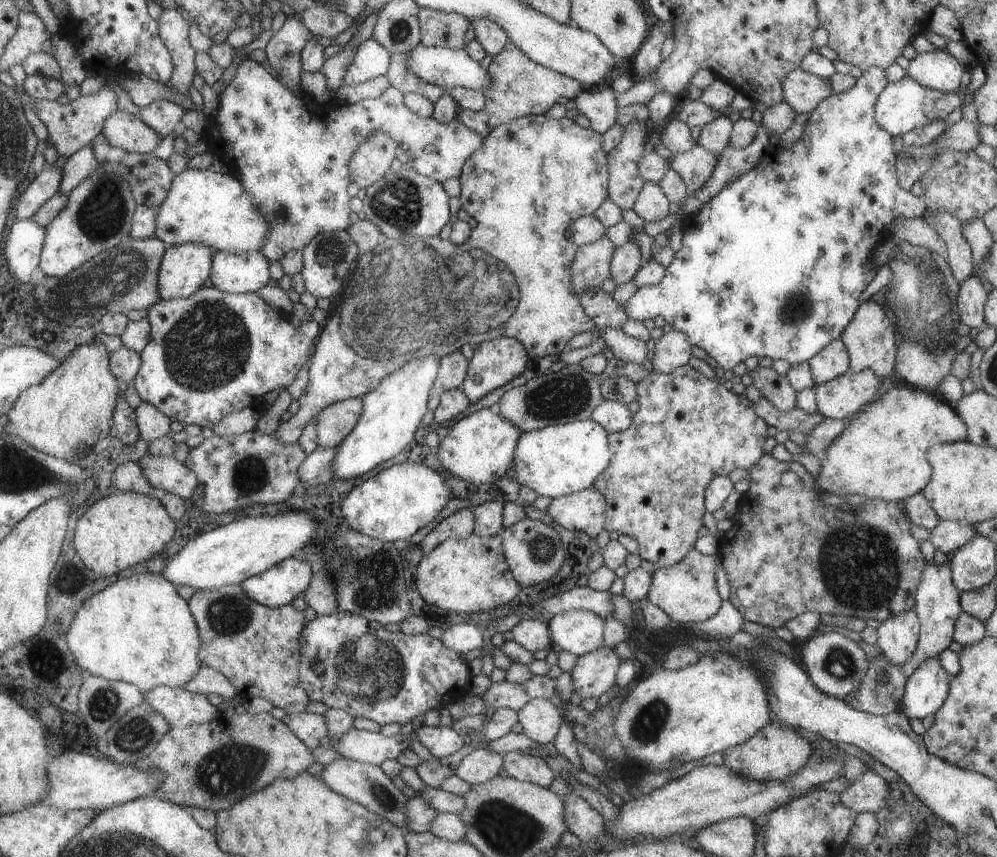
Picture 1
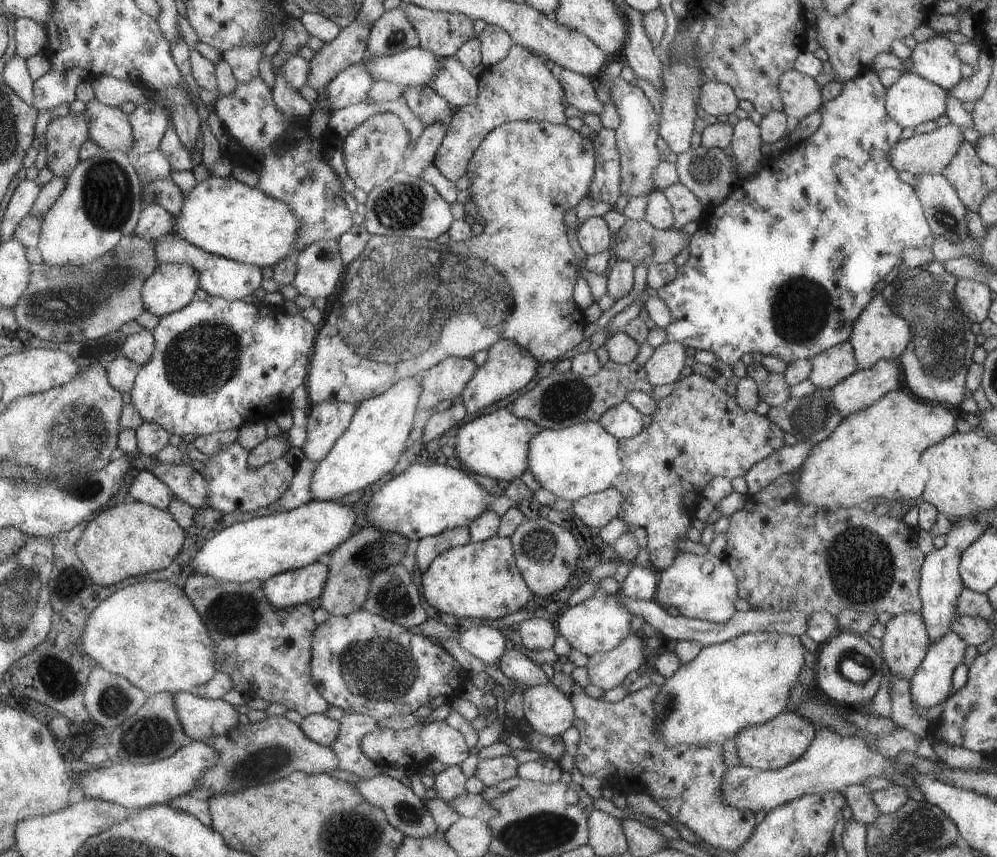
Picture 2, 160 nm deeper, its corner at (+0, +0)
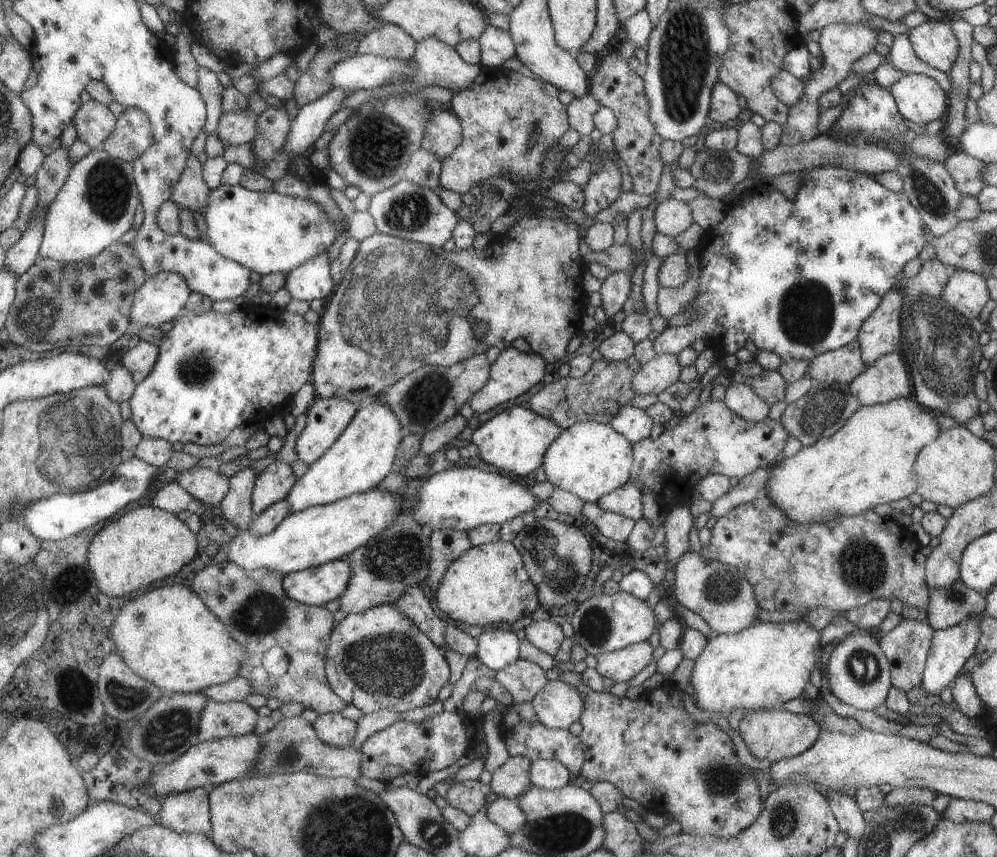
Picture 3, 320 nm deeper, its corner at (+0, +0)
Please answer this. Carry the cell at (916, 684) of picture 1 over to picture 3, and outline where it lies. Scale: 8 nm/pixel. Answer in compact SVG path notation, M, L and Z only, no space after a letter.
M975 615L960 620L953 627L946 629L937 629L933 632L933 638L930 640L930 650L926 658L924 671L922 672L922 684L919 686L925 690L927 695L932 693L939 694L939 691L949 684L953 678L957 678L957 673L965 664L965 661L971 654L974 654L974 648L980 638L981 616Z

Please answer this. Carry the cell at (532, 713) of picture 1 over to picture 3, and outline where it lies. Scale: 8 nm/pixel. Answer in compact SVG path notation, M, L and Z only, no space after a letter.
M559 679L546 681L530 703L540 723L563 730L578 720L585 707L578 689Z

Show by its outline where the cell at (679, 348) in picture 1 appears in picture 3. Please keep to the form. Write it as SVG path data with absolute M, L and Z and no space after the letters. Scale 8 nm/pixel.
M655 355L640 365L639 370L632 376L631 388L636 395L657 395L677 380L680 369L675 355Z

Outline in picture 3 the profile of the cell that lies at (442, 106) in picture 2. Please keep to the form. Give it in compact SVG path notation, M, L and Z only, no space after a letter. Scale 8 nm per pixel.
M432 107L422 147L434 152L441 160L453 154L463 142L462 120L453 110Z

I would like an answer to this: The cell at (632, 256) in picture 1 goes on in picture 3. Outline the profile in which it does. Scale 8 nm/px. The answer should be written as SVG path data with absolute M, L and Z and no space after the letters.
M617 271L602 280L600 289L601 305L605 314L610 317L621 311L623 302L629 297L631 288L630 276L627 272Z

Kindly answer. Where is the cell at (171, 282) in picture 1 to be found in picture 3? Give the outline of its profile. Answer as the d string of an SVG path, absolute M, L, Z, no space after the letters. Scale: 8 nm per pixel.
M161 271L148 277L136 292L132 323L139 328L161 328L183 314L192 294L187 279L180 274Z

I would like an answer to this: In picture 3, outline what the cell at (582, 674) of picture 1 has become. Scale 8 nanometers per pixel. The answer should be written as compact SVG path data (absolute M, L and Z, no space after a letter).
M647 641L636 642L616 651L609 651L596 657L595 670L599 676L614 683L629 680L651 662L651 646Z

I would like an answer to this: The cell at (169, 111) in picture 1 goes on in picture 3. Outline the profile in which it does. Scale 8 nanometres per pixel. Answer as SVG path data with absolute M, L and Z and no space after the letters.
M131 107L122 111L114 133L99 150L107 151L115 158L133 163L151 146L153 141L150 116Z

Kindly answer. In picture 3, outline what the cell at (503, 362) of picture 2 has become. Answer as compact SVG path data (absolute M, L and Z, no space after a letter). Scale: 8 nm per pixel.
M511 346L500 350L488 372L488 382L472 397L470 408L474 412L485 412L497 404L503 404L505 400L517 398L519 394L527 392L543 378L543 370L545 370L545 362L539 353L531 350L519 351Z

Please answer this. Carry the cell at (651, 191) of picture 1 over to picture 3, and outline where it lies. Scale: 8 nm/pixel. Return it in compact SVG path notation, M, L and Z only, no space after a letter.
M667 198L659 200L653 213L657 233L676 237L694 222L690 206L683 200Z

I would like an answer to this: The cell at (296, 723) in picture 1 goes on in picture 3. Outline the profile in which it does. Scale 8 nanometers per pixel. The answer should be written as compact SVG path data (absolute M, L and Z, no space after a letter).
M343 713L320 715L314 722L319 738L336 747L349 747L358 735L359 723Z

